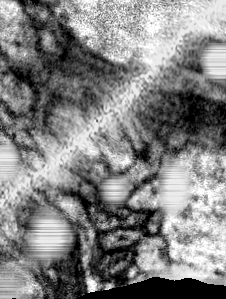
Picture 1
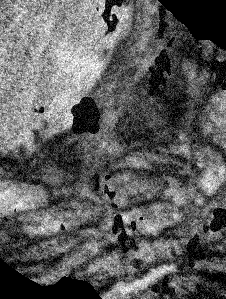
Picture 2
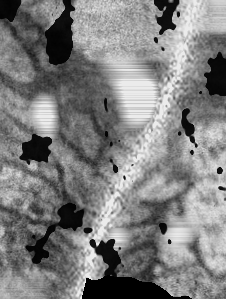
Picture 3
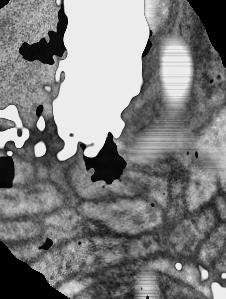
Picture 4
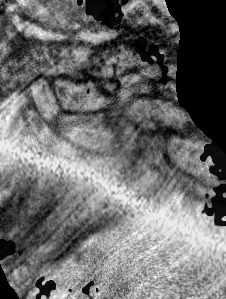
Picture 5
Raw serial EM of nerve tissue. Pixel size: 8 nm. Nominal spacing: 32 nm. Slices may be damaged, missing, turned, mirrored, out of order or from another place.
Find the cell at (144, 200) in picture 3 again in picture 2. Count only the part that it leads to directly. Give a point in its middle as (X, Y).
(214, 173)

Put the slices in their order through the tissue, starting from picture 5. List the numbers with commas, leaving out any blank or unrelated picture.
5, 2, 4, 1, 3

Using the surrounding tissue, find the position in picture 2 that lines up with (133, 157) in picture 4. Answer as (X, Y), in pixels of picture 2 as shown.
(133, 153)

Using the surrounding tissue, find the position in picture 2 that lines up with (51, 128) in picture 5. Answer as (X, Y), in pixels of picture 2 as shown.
(166, 172)

